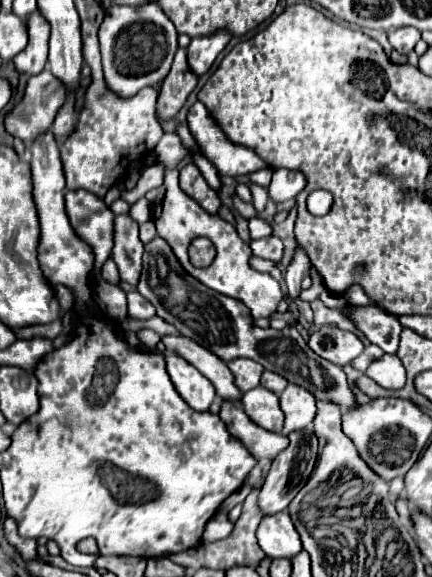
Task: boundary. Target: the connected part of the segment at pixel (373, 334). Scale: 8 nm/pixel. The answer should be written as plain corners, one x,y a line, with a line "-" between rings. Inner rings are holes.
330,290
322,292
322,302
330,310
338,310
346,314
354,322
354,326
386,354
396,354
400,332
402,332
398,316
380,310
376,306
350,306
344,298
332,294

